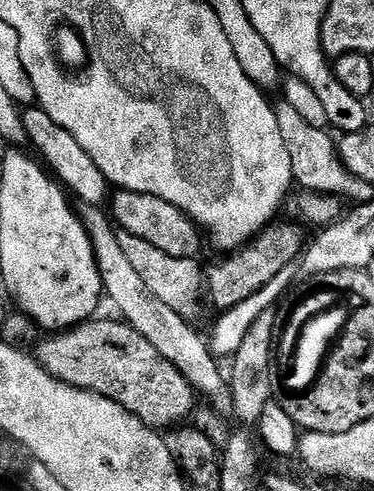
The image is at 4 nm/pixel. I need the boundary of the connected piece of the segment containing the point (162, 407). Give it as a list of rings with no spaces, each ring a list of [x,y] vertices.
[[[91,318],[85,324],[59,331],[36,351],[42,369],[60,382],[100,394],[132,413],[155,430],[170,430],[181,425],[194,412],[193,386],[140,334],[121,319]]]

